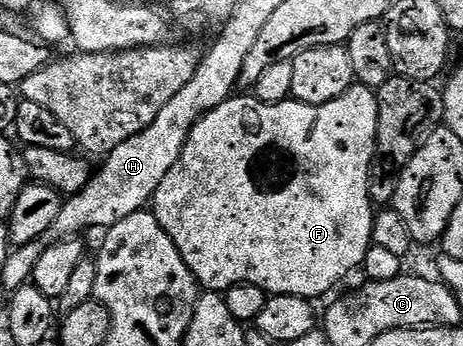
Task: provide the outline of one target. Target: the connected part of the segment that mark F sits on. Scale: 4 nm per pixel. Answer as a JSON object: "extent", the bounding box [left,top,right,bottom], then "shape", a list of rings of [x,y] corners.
{"extent":[151,83,378,299],"shape":[[[354,83],[346,93],[339,95],[339,99],[331,99],[331,103],[322,105],[308,105],[292,99],[268,105],[252,95],[234,95],[215,107],[206,117],[202,117],[199,123],[195,123],[183,147],[183,155],[179,155],[179,163],[175,163],[175,167],[167,171],[167,179],[159,183],[151,202],[151,211],[163,231],[171,235],[179,255],[183,255],[183,263],[187,263],[187,267],[193,272],[198,286],[205,291],[224,294],[225,290],[239,283],[255,283],[255,287],[263,287],[267,295],[278,293],[318,299],[324,293],[331,292],[352,269],[360,270],[365,264],[367,251],[373,244],[375,208],[369,202],[369,168],[377,153],[378,119],[376,92],[365,85]]]}

